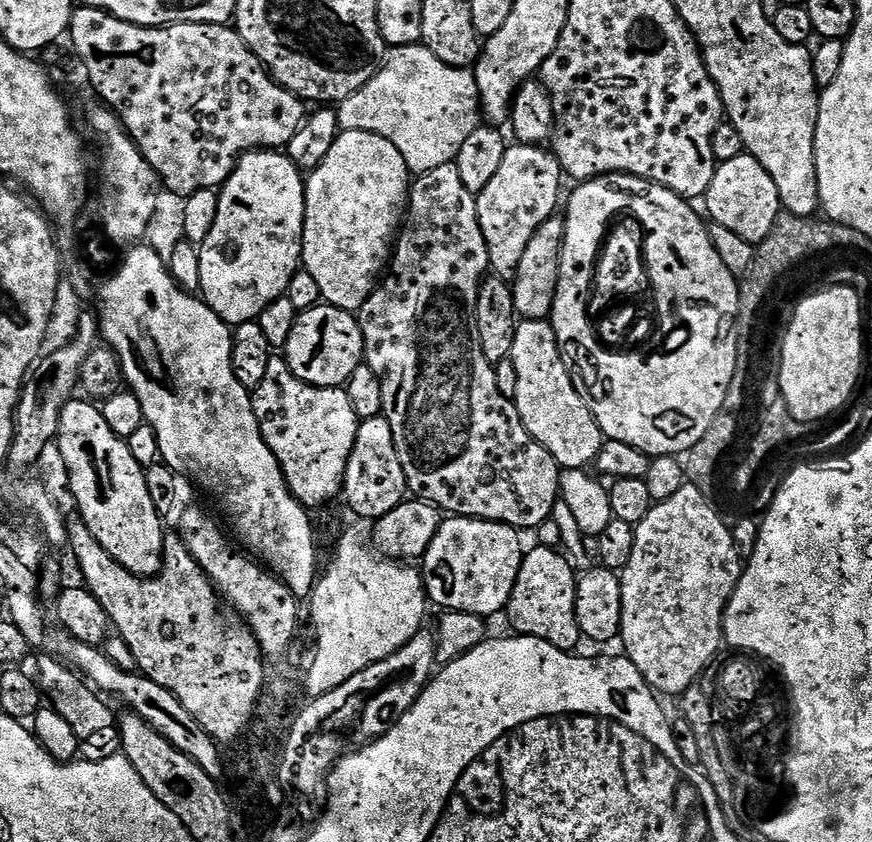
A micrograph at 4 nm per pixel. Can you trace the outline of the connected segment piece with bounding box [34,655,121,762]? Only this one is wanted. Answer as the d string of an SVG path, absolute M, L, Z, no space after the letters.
M41 655L39 659L36 668L34 667L34 675L43 699L47 707L62 714L62 718L66 718L66 723L74 730L74 738L78 738L80 743L80 756L90 762L102 762L117 755L121 751L120 726L117 713L112 713L112 708L108 705L111 703L63 660L46 655Z

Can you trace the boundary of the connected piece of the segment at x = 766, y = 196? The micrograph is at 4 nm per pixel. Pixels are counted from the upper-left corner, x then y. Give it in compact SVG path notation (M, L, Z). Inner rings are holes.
M747 154L716 165L714 182L710 182L710 190L702 197L702 204L708 207L707 219L712 224L734 230L734 234L746 238L746 242L754 246L759 246L770 234L770 230L776 228L776 219L782 211L774 178L762 170L762 162Z

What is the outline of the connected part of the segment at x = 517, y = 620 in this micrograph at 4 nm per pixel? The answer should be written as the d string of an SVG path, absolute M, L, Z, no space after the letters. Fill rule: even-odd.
M529 547L518 570L518 582L510 594L506 617L512 623L511 631L521 636L533 636L542 642L550 642L563 652L575 653L582 644L578 618L576 617L577 573L572 573L568 560L554 548Z

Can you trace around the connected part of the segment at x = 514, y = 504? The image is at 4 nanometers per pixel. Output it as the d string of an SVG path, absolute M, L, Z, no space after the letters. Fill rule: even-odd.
M455 163L438 166L438 170L430 170L426 174L415 177L411 181L406 205L406 215L394 244L390 267L386 275L377 283L370 298L361 306L358 319L362 338L364 339L364 359L378 374L382 382L382 415L390 422L390 430L394 434L394 446L398 450L398 462L402 462L402 470L406 474L408 491L413 497L426 500L430 504L452 516L471 516L473 520L499 520L517 530L535 530L542 522L553 519L552 512L561 499L560 473L562 471L551 454L538 443L526 430L522 418L518 414L515 403L498 390L496 369L482 354L482 346L476 340L476 307L478 306L478 290L485 276L489 275L488 247L486 238L482 238L482 226L478 222L476 196L466 190L462 182L462 174L458 174Z

